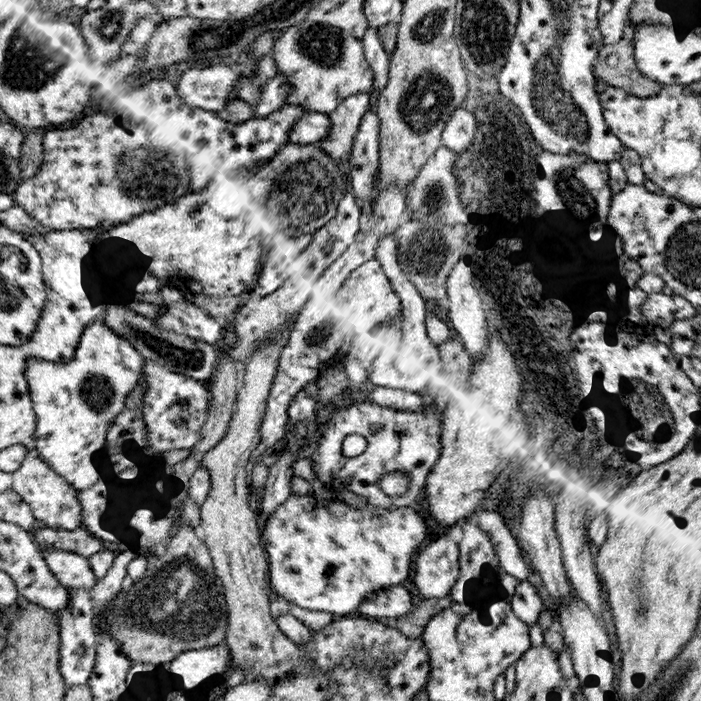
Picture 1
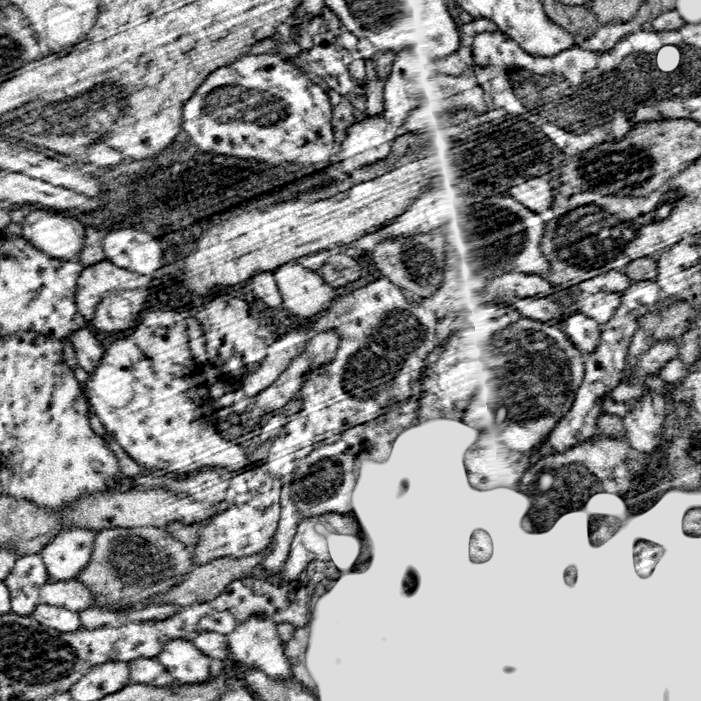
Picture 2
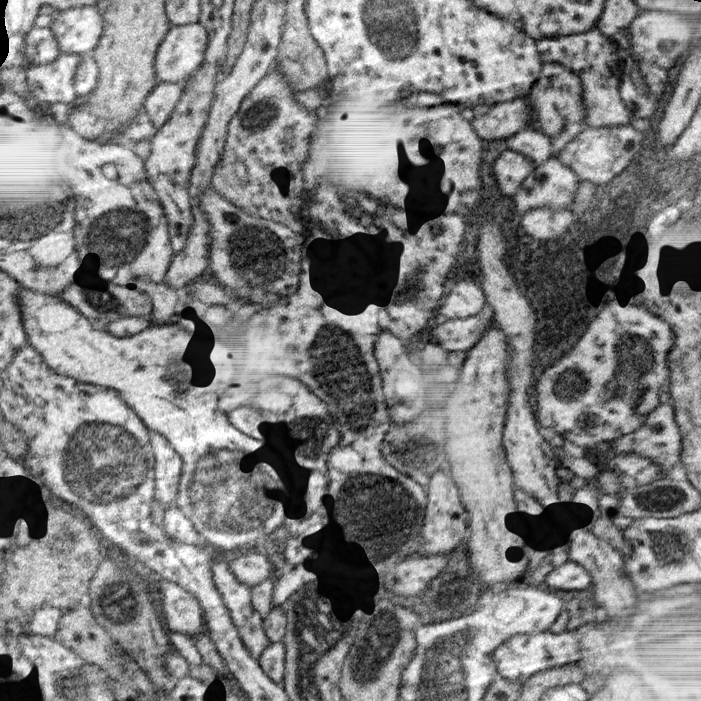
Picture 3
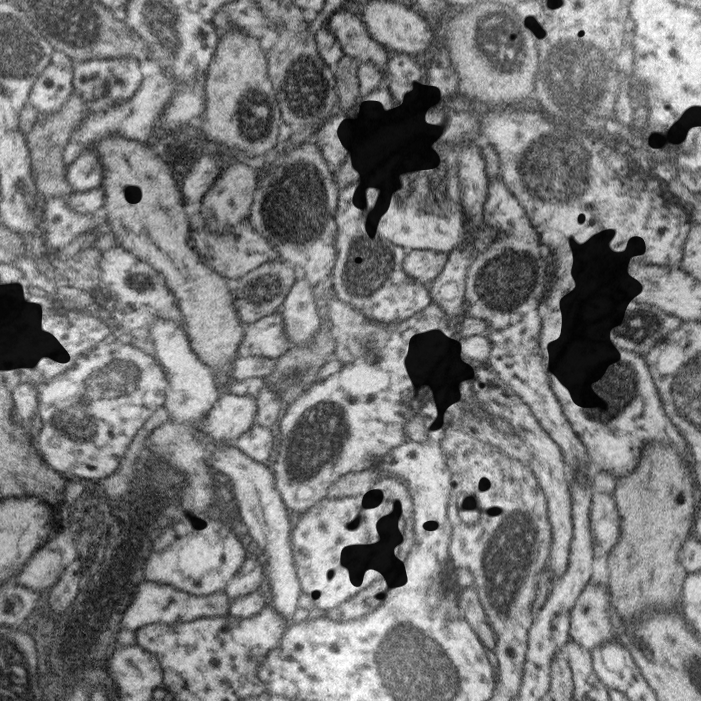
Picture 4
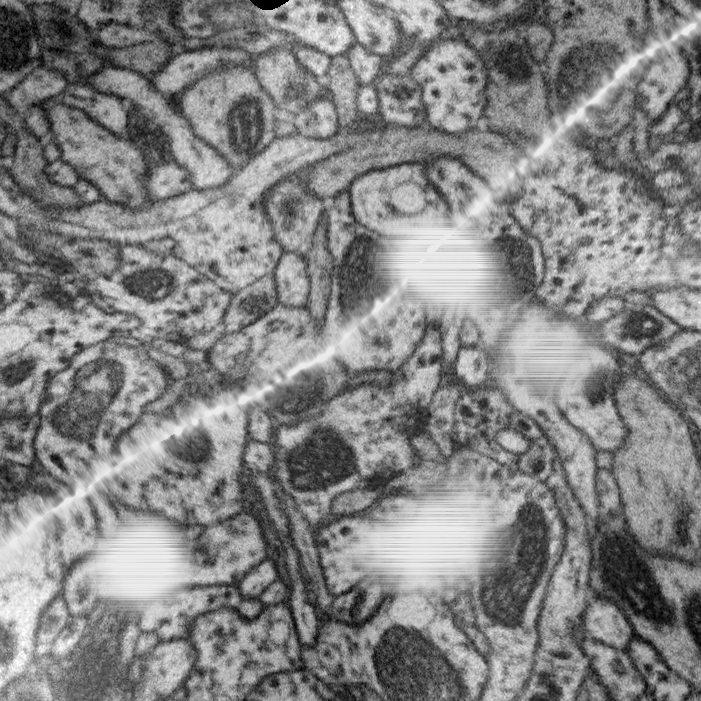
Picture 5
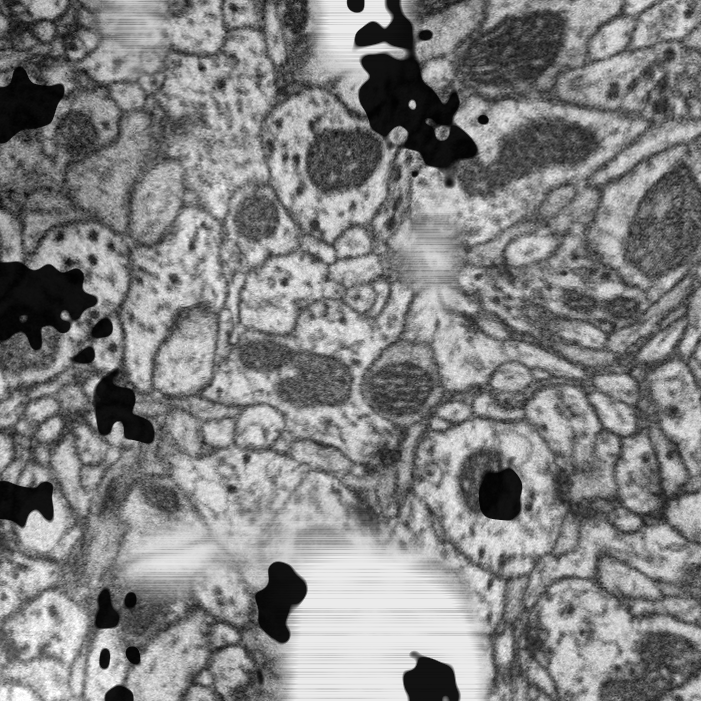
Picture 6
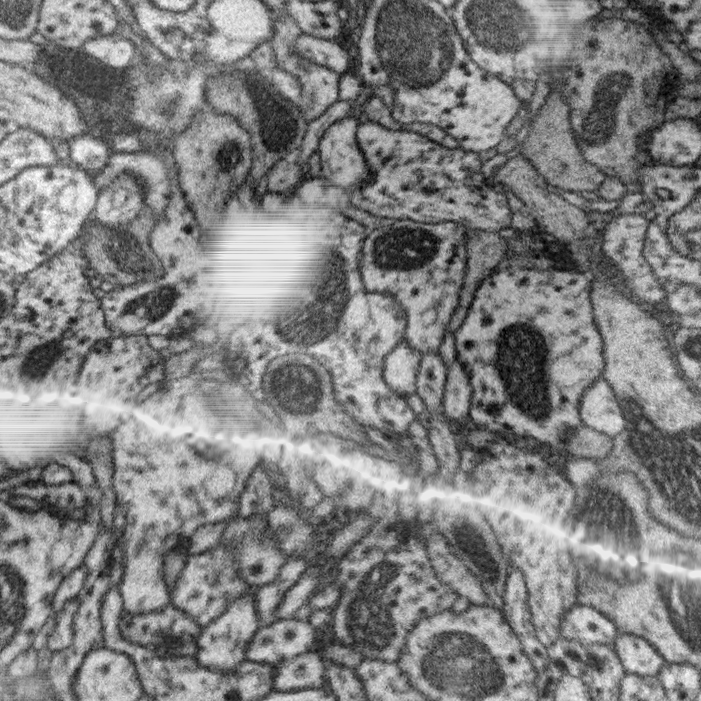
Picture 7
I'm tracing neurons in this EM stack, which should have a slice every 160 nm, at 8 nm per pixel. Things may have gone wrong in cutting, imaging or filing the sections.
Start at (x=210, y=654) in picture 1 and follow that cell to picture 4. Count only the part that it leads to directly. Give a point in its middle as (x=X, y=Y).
(x=417, y=655)

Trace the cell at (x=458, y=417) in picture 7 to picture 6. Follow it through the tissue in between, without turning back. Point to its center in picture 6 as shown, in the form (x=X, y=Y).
(x=352, y=242)

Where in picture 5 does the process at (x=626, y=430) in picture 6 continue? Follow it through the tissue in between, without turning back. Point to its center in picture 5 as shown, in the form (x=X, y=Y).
(x=263, y=576)

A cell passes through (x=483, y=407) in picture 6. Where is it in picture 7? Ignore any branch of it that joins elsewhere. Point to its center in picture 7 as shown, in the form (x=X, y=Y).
(x=258, y=499)

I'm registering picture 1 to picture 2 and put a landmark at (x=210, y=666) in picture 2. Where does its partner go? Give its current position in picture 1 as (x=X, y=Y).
(x=74, y=556)

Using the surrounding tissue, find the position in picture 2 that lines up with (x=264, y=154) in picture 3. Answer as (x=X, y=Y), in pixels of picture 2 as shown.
(x=222, y=530)

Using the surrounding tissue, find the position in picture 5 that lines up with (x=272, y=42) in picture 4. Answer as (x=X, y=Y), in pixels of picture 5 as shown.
(x=258, y=35)

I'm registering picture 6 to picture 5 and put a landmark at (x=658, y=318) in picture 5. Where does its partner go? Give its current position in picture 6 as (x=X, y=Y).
(x=282, y=26)

